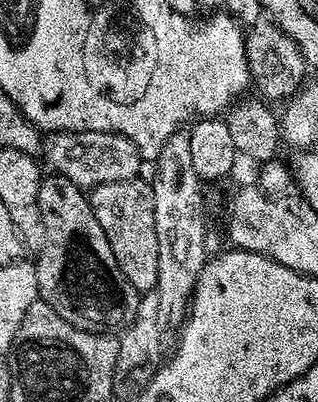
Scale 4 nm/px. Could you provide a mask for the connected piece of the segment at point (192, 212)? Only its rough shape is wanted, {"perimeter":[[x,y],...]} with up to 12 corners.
{"perimeter":[[186,129],[153,166],[157,324],[187,321],[209,261]]}

